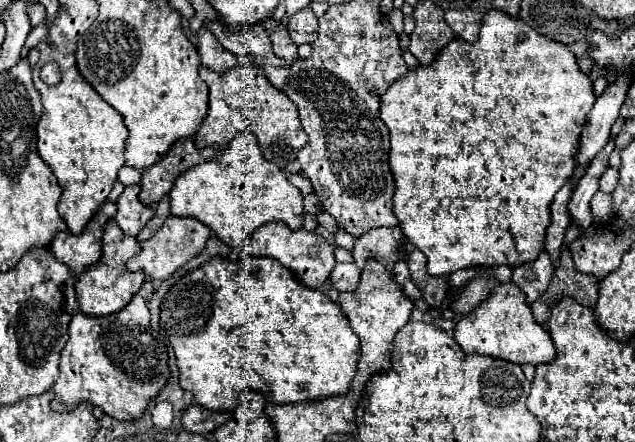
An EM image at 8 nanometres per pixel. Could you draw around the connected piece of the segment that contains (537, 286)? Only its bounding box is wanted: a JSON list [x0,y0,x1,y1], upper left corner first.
[513,249,553,305]

